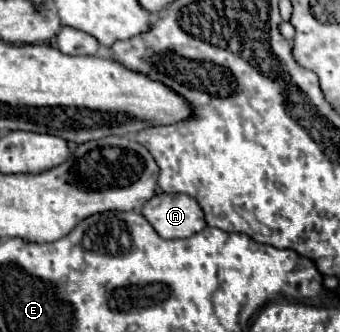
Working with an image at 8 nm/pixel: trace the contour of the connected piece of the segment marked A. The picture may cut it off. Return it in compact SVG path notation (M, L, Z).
M157 193L145 203L143 215L165 239L185 239L207 225L199 203L185 193Z

